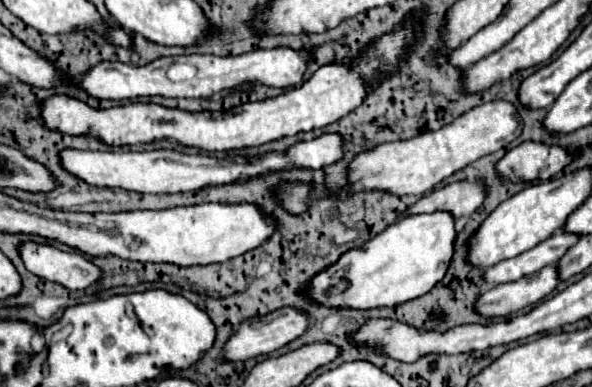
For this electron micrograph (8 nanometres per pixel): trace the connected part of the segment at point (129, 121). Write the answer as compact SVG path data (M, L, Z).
M409 16L407 24L391 34L381 36L365 54L353 60L351 68L343 64L329 64L321 66L311 80L307 80L301 88L293 88L277 98L263 100L263 102L247 102L233 106L231 110L221 112L183 112L177 108L165 108L153 102L135 102L125 106L115 106L107 110L95 110L89 104L71 98L67 94L55 94L41 102L41 110L37 118L43 122L45 128L57 130L69 136L95 136L99 142L107 146L133 146L133 144L147 144L155 140L177 140L181 146L193 146L205 152L229 152L241 150L247 146L261 146L265 142L293 136L297 132L307 132L315 128L323 128L327 124L337 122L359 102L363 102L363 94L367 94L369 86L367 80L381 80L383 74L379 72L395 72L405 46L411 44L415 38L415 20L417 16Z

